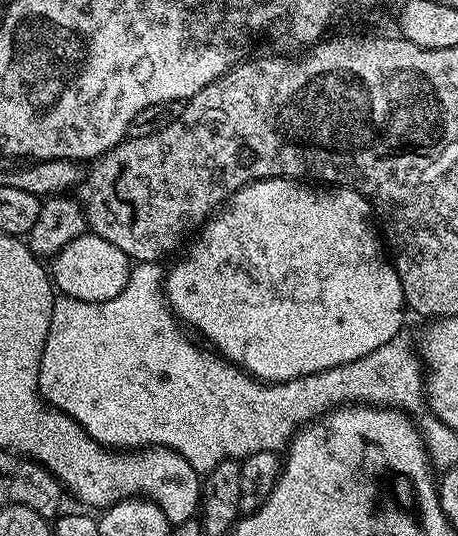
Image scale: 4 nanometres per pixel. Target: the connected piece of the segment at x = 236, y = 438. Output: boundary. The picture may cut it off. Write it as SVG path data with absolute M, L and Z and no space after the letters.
M140 261L137 262L131 268L130 278L128 279L128 283L124 287L124 291L120 291L120 295L116 295L112 299L108 299L107 301L77 301L76 299L72 299L71 297L63 297L59 296L54 303L54 314L52 315L52 319L50 320L50 334L48 335L48 339L46 340L46 346L44 347L44 351L42 352L42 358L40 359L40 371L38 372L38 391L42 394L47 405L58 409L61 413L66 413L72 419L76 419L76 423L80 423L80 427L84 427L84 431L86 432L93 441L96 443L100 443L101 445L105 445L107 449L117 449L119 451L133 451L136 449L145 449L147 447L157 447L160 449L171 449L172 451L176 451L183 457L187 463L191 467L194 468L196 472L200 475L205 475L211 473L215 467L221 461L238 461L244 457L251 457L252 455L256 455L260 451L268 451L269 453L278 453L279 451L285 450L287 446L289 446L290 442L294 440L294 434L298 432L299 429L319 420L323 415L330 412L332 409L337 409L344 405L353 405L355 403L361 403L363 405L372 405L375 407L407 407L406 405L418 405L423 404L424 401L424 365L420 360L419 354L415 351L412 346L410 346L410 341L406 338L406 335L399 335L392 338L389 343L387 343L384 347L380 347L376 351L372 351L368 355L364 355L360 359L356 359L352 363L344 363L340 367L332 367L331 369L325 369L324 371L320 371L319 373L313 373L312 375L304 375L303 377L297 377L296 379L292 379L291 381L279 381L277 383L267 383L264 381L258 380L257 377L251 377L249 373L244 369L238 368L237 365L230 364L229 361L223 359L221 356L215 355L213 352L210 353L201 353L200 350L197 349L196 346L193 345L192 342L189 341L188 338L185 337L184 334L181 333L178 328L180 328L179 322L176 320L173 313L170 312L168 308L168 302L166 299L166 295L164 292L164 269L161 269L161 264L158 261Z

